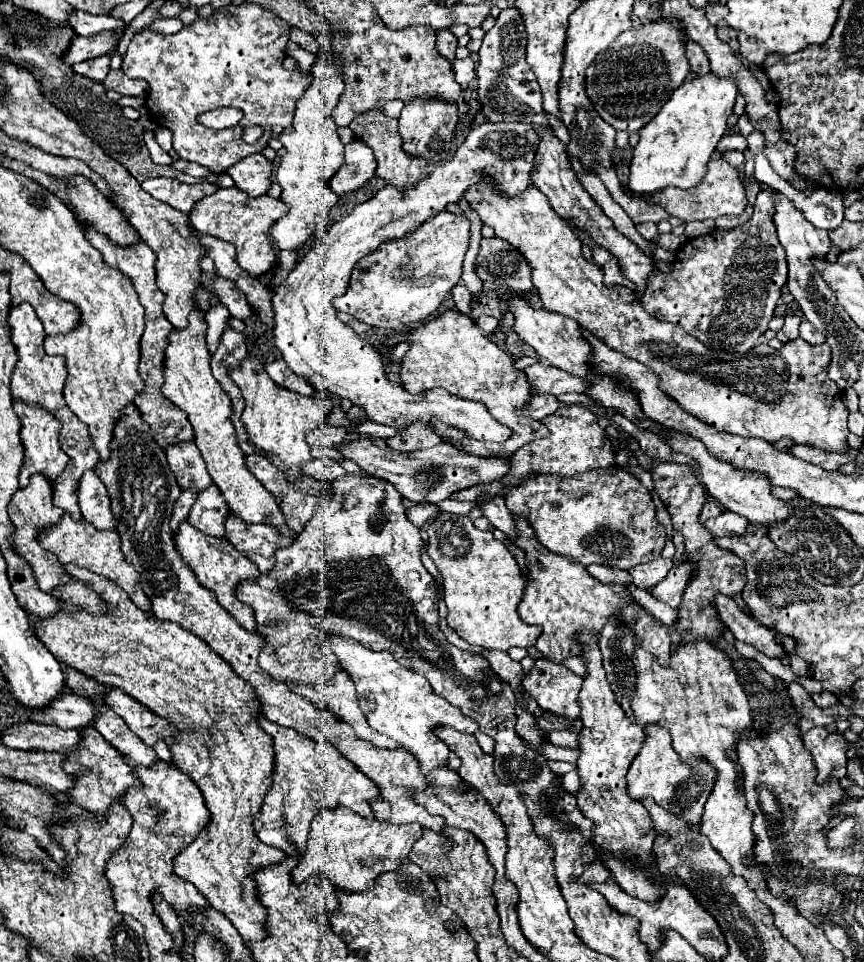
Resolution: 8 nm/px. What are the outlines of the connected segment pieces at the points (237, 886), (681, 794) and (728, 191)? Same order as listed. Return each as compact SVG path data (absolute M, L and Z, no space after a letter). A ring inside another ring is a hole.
M64 564L64 570L70 578L92 588L100 596L108 612L102 616L94 616L84 608L58 598L60 612L50 618L28 614L30 628L58 662L76 668L78 672L98 680L100 684L120 688L176 728L170 744L172 762L180 770L184 770L200 788L210 812L210 822L188 844L188 848L184 848L174 858L174 872L190 880L212 908L226 914L226 918L230 918L230 922L236 926L246 942L262 938L262 918L266 918L266 912L262 910L262 906L258 906L258 894L254 894L254 880L250 878L250 874L254 874L254 868L258 870L258 866L264 866L266 862L278 862L286 854L260 842L252 828L252 816L256 814L256 810L260 810L264 794L270 788L274 750L272 738L260 726L256 726L256 716L260 714L258 702L254 702L254 694L250 694L250 686L246 686L246 682L242 682L242 678L238 678L238 674L234 674L230 666L226 666L226 662L222 662L222 658L218 658L218 654L214 654L214 650L206 646L206 642L182 630L174 622L158 620L152 614L144 612L112 580L74 564Z
M646 726L644 728L646 738L642 740L642 748L638 756L634 758L630 770L628 770L628 794L634 800L642 800L646 796L654 798L656 804L670 808L674 814L696 822L704 814L704 804L714 788L714 782L718 778L714 766L706 762L704 758L688 758L684 764L678 756L678 752L672 748L670 732L662 726Z
M712 160L708 166L708 174L694 190L682 190L672 185L667 186L662 192L656 192L652 196L646 196L646 200L658 202L670 216L678 216L684 222L690 220L716 220L724 214L742 214L746 208L746 194L740 180L740 172L732 168L726 160Z

